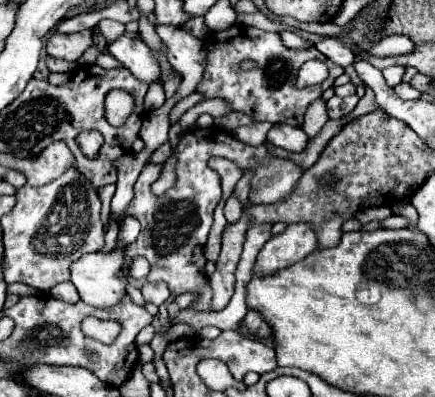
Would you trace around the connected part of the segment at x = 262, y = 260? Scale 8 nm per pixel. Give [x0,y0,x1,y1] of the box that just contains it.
[253,223,317,275]

